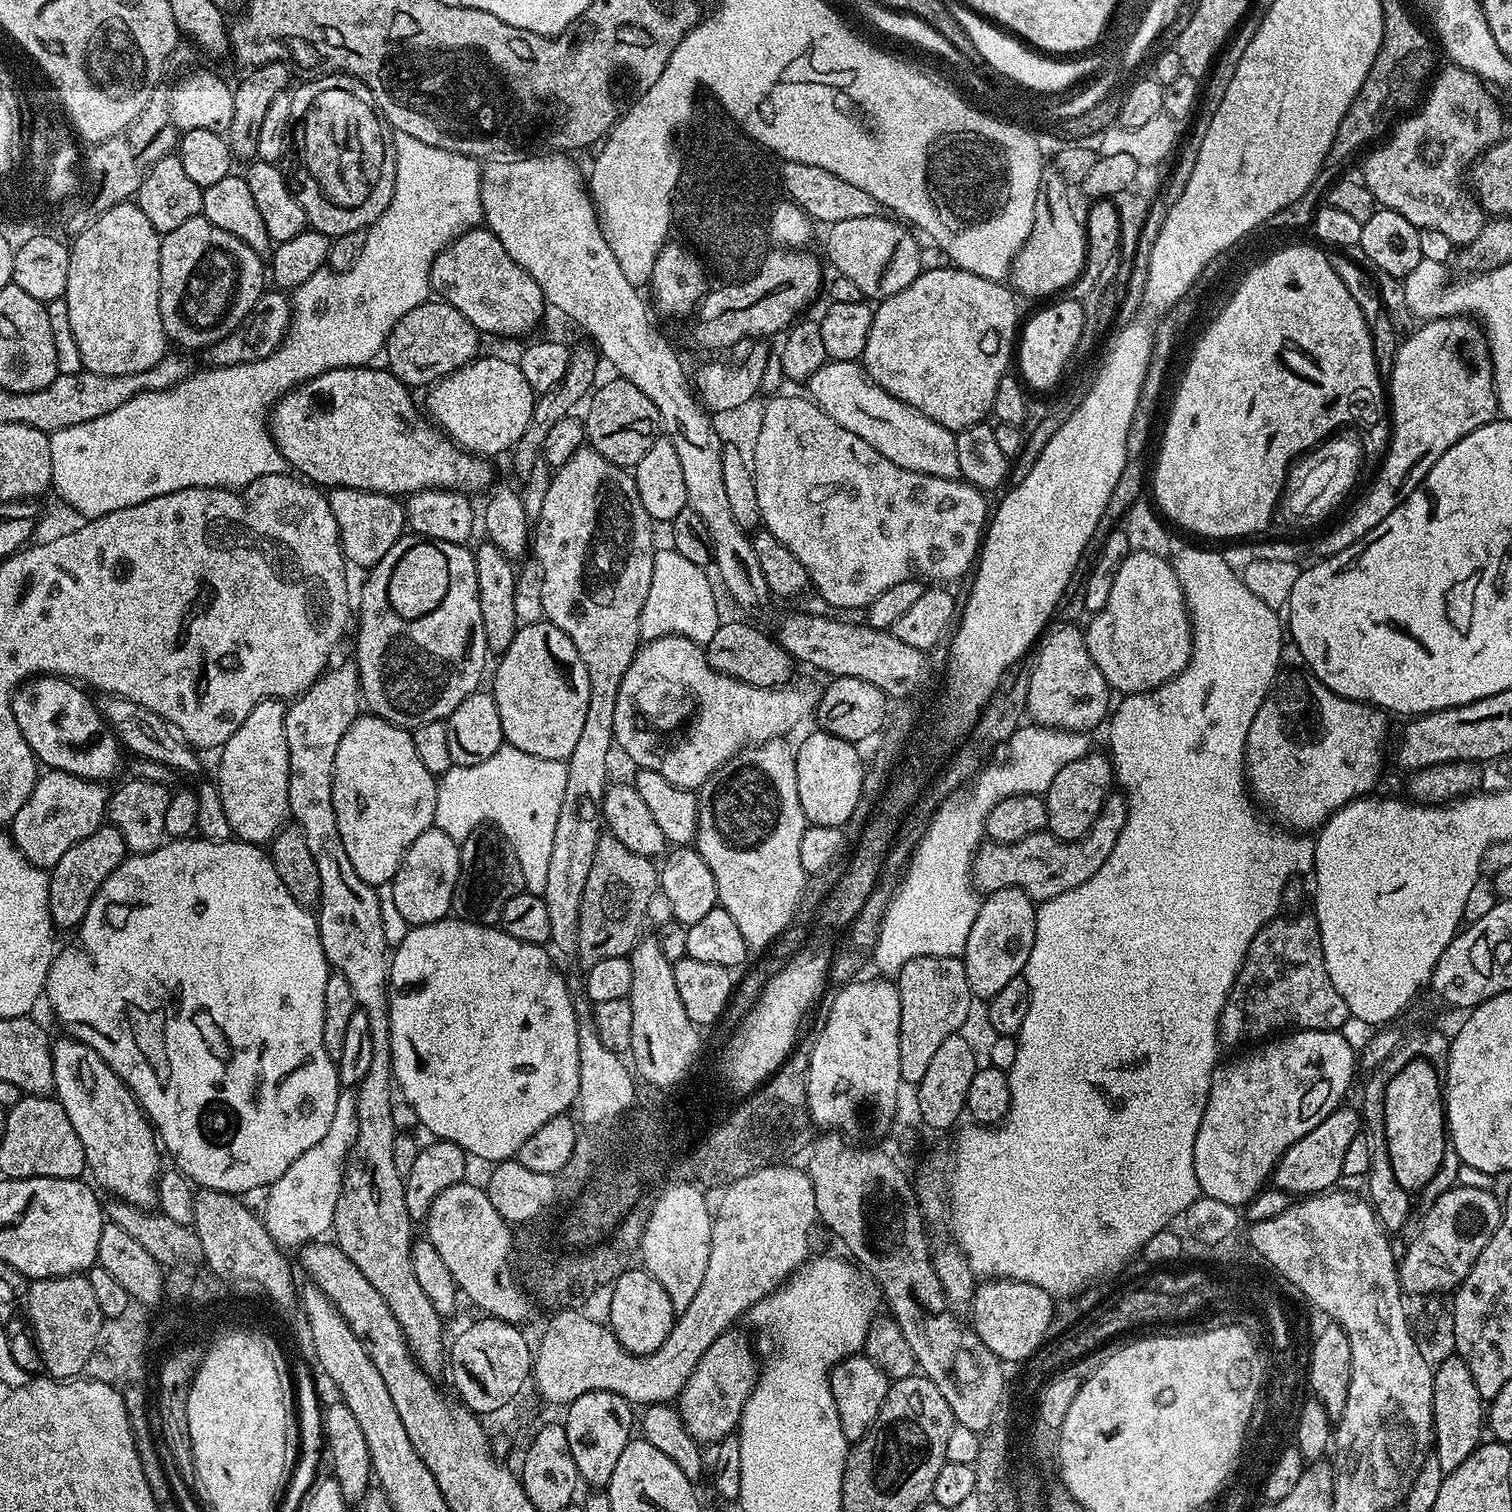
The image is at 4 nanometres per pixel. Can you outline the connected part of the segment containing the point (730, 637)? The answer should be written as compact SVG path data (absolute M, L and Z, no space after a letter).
M740 620L721 623L718 634L714 634L706 646L706 655L715 672L722 676L733 676L755 688L776 690L793 679L794 661L783 645L759 632L754 625L743 624Z

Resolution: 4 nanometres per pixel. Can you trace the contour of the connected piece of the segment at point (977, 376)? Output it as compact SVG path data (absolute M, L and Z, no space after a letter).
M955 266L948 268L932 268L921 271L906 290L898 294L888 296L875 305L872 314L872 325L870 326L870 338L866 338L866 350L862 357L863 367L866 369L870 379L880 388L885 388L895 400L906 402L912 408L917 408L926 418L946 426L952 432L961 432L981 423L991 413L994 394L998 390L998 382L1009 371L1008 363L1014 360L1014 345L1018 340L1018 320L1016 324L1016 300L1013 289L1007 283L998 280L987 280L982 278L978 272L967 272Z

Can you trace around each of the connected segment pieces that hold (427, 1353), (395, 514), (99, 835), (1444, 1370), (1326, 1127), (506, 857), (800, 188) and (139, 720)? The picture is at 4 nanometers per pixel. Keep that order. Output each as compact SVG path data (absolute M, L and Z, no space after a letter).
M355 663L340 664L329 667L302 695L295 697L287 705L288 713L284 719L286 726L286 742L290 754L290 774L288 775L288 811L291 819L306 834L306 846L310 846L310 854L318 866L318 878L322 878L320 903L318 905L318 923L322 950L326 954L329 965L339 970L350 982L350 990L354 990L354 998L359 1011L366 1014L370 1022L370 1070L366 1070L366 1078L358 1086L356 1093L356 1113L358 1114L358 1134L348 1154L348 1162L344 1166L344 1181L338 1194L338 1206L334 1206L334 1222L331 1235L337 1248L362 1270L362 1275L370 1281L370 1286L382 1294L386 1306L390 1306L390 1314L398 1322L417 1364L429 1374L436 1374L446 1364L446 1340L444 1344L445 1321L434 1310L430 1298L422 1291L418 1278L414 1276L412 1261L412 1245L414 1222L406 1210L406 1194L404 1193L405 1177L398 1174L394 1166L394 1138L398 1129L394 1126L391 1106L394 1101L394 1073L392 1070L392 1047L390 1046L390 1022L388 1021L388 966L390 963L390 944L388 948L388 932L384 929L384 912L380 909L380 896L373 885L362 882L354 870L350 858L346 854L346 846L342 846L342 834L338 834L338 822L334 814L332 801L332 775L334 774L334 754L338 754L338 742L342 742L342 734L350 730L362 712L360 694L360 676L356 672Z
M333 488L327 493L327 497L330 510L334 510L334 522L338 522L344 559L353 569L370 570L378 562L382 562L390 546L394 546L394 542L405 535L406 508L397 497L357 488Z
M102 826L94 830L90 838L82 838L82 842L70 846L70 850L66 850L66 854L62 854L62 858L58 858L58 862L51 868L48 878L48 905L53 925L57 929L79 929L94 894L128 855L122 834L111 826Z
M1449 1354L1440 1364L1435 1365L1432 1389L1432 1431L1434 1433L1434 1459L1442 1466L1445 1474L1453 1472L1482 1443L1486 1432L1486 1401L1478 1394L1470 1366L1462 1358Z
M1341 1106L1335 1108L1310 1134L1298 1138L1294 1146L1290 1146L1276 1163L1276 1169L1271 1174L1270 1180L1276 1188L1292 1198L1312 1197L1319 1193L1326 1193L1333 1187L1335 1180L1342 1177L1342 1161L1350 1142L1361 1135L1361 1113L1354 1107Z
M481 826L460 844L460 873L452 899L452 912L469 924L499 925L502 906L525 891L522 866L512 845L495 827Z
M783 161L779 165L780 184L784 187L783 195L797 204L813 221L821 220L824 226L838 222L846 222L846 218L870 218L881 215L882 209L878 198L866 194L859 186L853 186L838 178L838 174L830 174L830 170L822 170L818 166L806 166L806 162Z
M111 694L101 695L96 700L96 708L121 745L127 751L129 748L133 752L131 754L133 757L160 762L163 766L172 768L177 774L199 770L200 760L196 757L199 756L197 749L181 739L172 725L167 724L158 714L154 714L154 710L146 710L142 706L138 706L138 702L130 702L126 698Z

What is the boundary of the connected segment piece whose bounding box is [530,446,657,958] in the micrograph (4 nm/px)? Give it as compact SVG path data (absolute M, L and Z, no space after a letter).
M590 446L580 448L574 454L570 462L555 469L552 481L540 500L540 517L534 520L534 539L530 548L536 551L536 560L540 563L540 604L544 607L543 615L549 624L558 626L574 642L574 650L578 650L578 658L586 666L586 674L590 678L590 702L586 702L586 723L582 726L582 735L578 743L574 745L574 754L570 754L566 761L568 773L566 774L566 794L562 794L562 810L558 814L558 827L554 830L554 850L550 853L550 867L546 877L546 890L544 901L546 911L550 913L550 944L553 949L557 948L564 956L570 958L576 956L578 946L578 914L582 906L582 890L586 890L586 877L590 875L590 866L594 866L594 850L598 846L602 835L602 813L604 810L604 790L610 783L608 777L608 755L614 752L614 705L618 703L618 686L622 686L622 678L626 676L626 670L630 668L630 662L636 657L636 650L640 647L640 619L642 618L642 606L646 606L646 593L650 590L650 574L654 574L654 554L657 549L652 545L652 528L654 521L646 514L646 506L642 506L642 498L638 498L638 486L636 477L627 468L620 468L614 462L602 458Z

